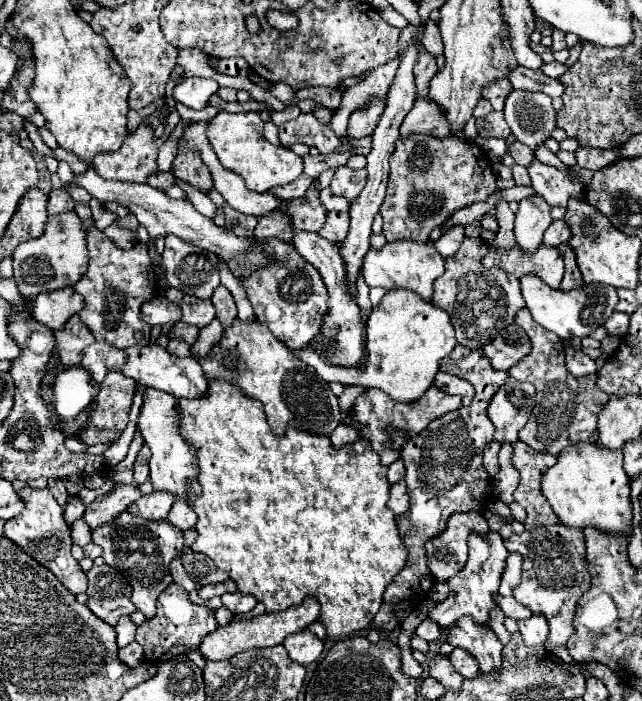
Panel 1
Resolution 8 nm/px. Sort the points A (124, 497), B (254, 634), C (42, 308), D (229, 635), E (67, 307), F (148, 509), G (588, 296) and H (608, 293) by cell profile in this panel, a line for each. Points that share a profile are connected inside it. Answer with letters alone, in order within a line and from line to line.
A
B D
C E
F
G H

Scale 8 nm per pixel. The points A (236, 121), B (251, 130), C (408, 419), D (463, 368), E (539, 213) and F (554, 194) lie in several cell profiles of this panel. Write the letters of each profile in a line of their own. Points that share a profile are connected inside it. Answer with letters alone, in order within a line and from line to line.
A B
C
D
E
F

